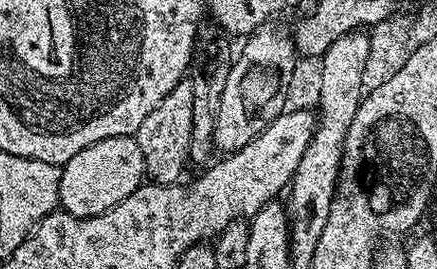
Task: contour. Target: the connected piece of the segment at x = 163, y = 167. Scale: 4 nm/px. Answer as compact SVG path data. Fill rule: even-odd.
M187 82L177 84L139 126L135 137L139 150L143 150L146 177L154 184L175 184L182 178L181 171L187 168L189 143L191 142L191 86Z

